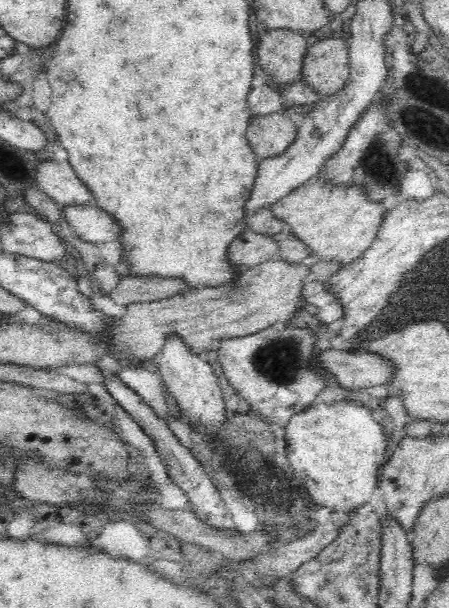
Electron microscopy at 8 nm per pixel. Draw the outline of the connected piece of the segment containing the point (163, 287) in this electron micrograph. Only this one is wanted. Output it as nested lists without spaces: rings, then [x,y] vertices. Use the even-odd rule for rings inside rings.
[[[123,275],[116,288],[109,295],[118,305],[130,305],[156,299],[168,299],[172,295],[188,291],[188,284],[182,278],[138,278]]]

